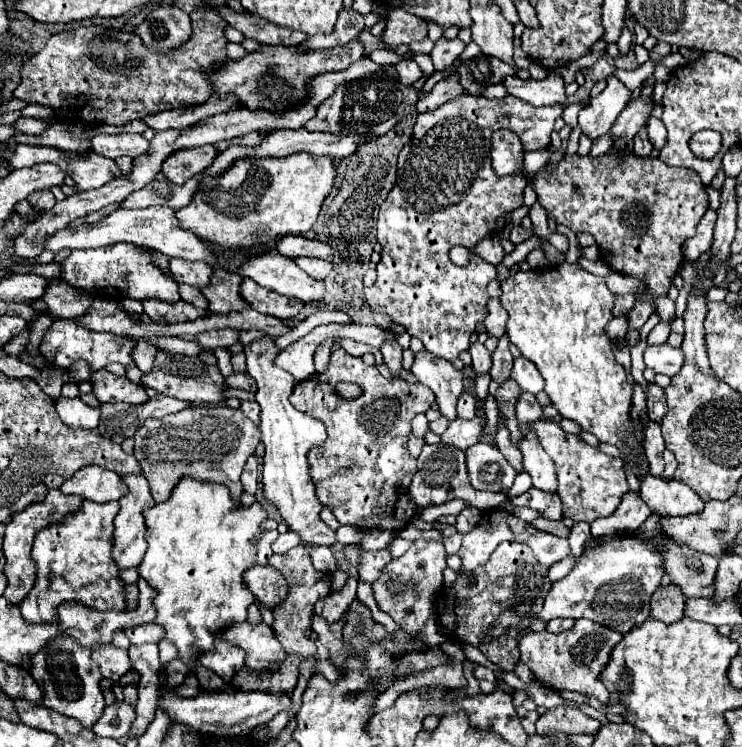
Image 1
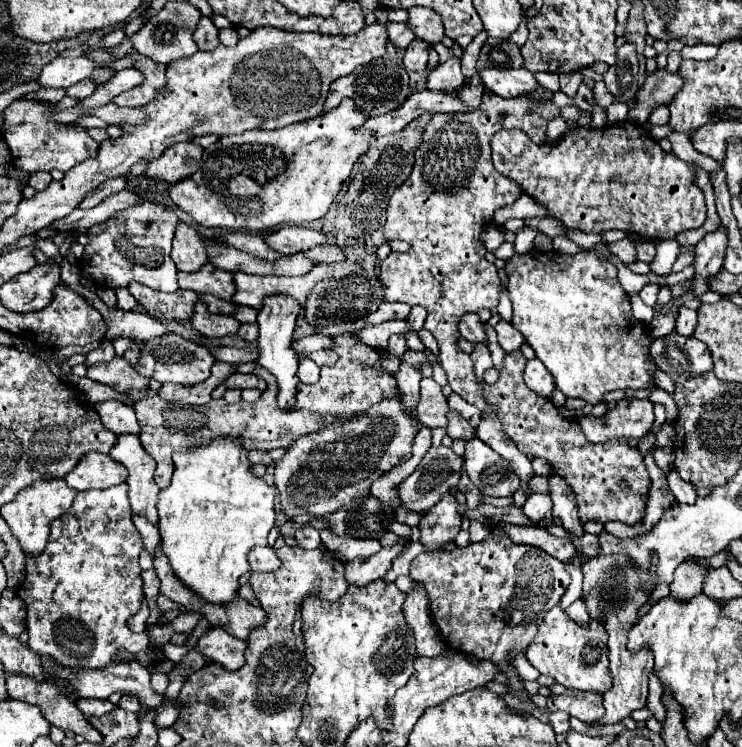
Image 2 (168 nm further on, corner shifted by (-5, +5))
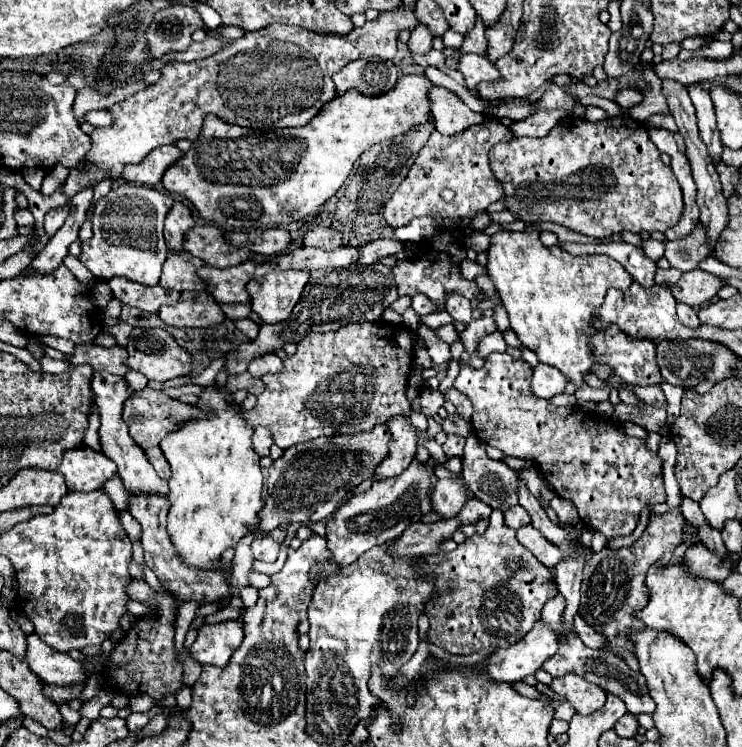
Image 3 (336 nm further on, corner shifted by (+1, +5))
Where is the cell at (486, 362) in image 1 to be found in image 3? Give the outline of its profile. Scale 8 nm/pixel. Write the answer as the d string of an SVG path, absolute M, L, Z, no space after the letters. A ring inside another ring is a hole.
M449 295L447 297L447 303L445 303L445 309L447 313L453 317L453 321L459 321L459 323L465 323L469 325L471 323L471 305L465 297L459 297L459 295Z

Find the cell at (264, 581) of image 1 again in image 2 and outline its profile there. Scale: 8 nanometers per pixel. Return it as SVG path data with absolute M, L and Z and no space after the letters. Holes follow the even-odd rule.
M255 547L249 553L249 565L251 565L251 571L275 571L275 569L279 569L281 561L275 555L275 549Z

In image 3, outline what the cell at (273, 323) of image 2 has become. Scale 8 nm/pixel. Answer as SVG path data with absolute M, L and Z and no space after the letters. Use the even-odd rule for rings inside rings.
M267 263L257 265L247 291L251 295L251 311L261 319L259 325L285 321L297 305L307 281L309 273L305 271L275 273Z

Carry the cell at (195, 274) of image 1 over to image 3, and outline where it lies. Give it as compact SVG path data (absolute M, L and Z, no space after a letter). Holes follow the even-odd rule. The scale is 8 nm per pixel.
M175 201L173 209L169 211L169 217L165 219L165 241L167 241L169 253L183 251L185 233L193 227L195 227L195 221L191 217L191 211L183 203Z

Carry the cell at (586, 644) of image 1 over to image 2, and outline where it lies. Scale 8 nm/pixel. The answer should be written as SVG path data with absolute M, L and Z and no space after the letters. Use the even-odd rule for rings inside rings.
M553 607L533 643L527 649L527 659L543 673L553 677L557 683L569 689L583 689L583 691L597 691L605 693L611 689L611 673L609 673L609 659L607 659L607 631L603 629L601 621L591 621L589 629L579 627L575 621L567 617L561 607Z

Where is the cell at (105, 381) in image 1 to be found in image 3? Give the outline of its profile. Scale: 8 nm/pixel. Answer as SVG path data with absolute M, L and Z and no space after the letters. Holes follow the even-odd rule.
M85 343L85 345L75 345L75 353L71 357L73 365L91 365L93 371L107 371L113 375L125 377L129 367L125 365L127 351L119 345L105 349L95 343Z

